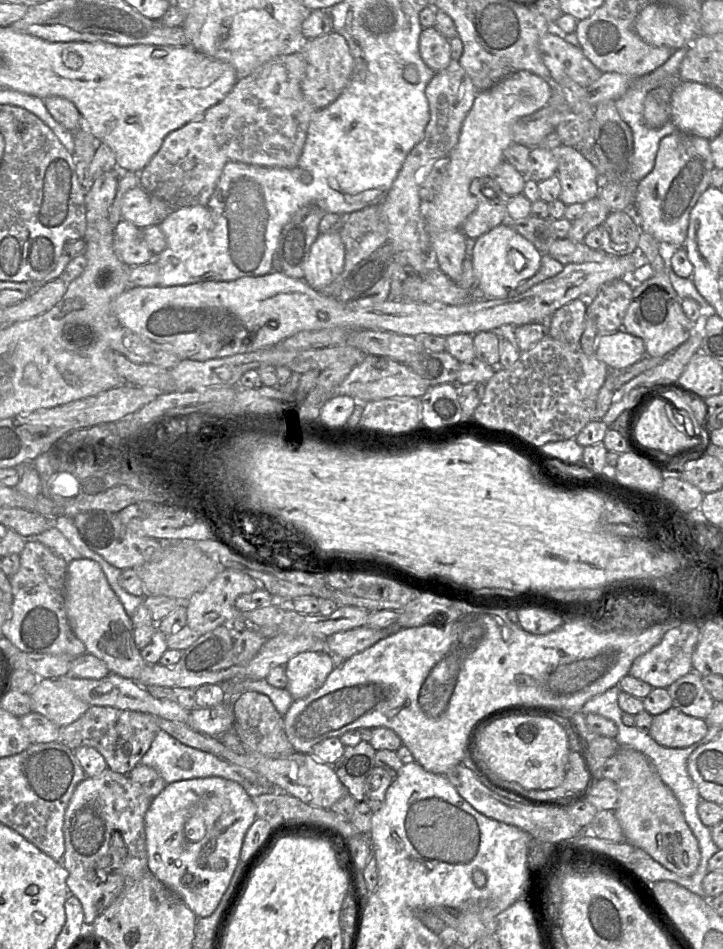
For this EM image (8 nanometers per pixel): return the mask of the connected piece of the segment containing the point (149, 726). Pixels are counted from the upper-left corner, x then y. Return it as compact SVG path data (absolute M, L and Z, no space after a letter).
M91 706L79 719L61 728L60 741L70 749L81 746L95 748L114 772L128 774L149 750L159 726L157 716L106 706Z

